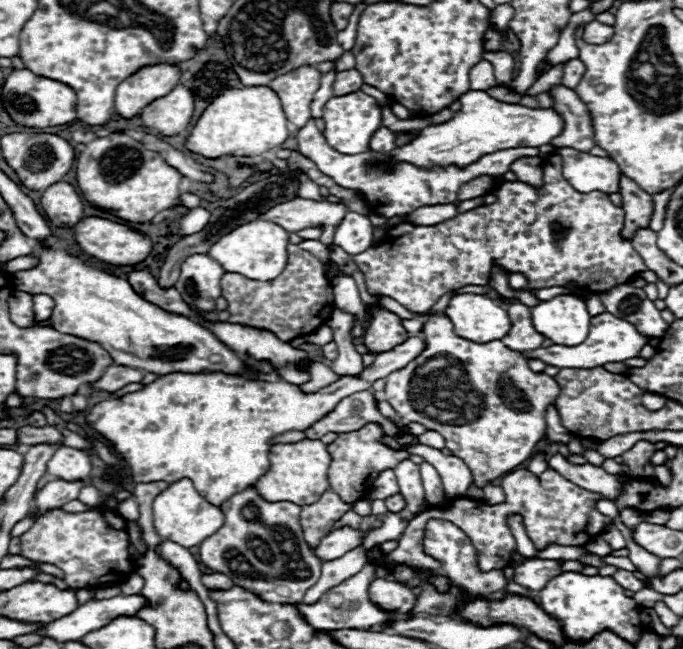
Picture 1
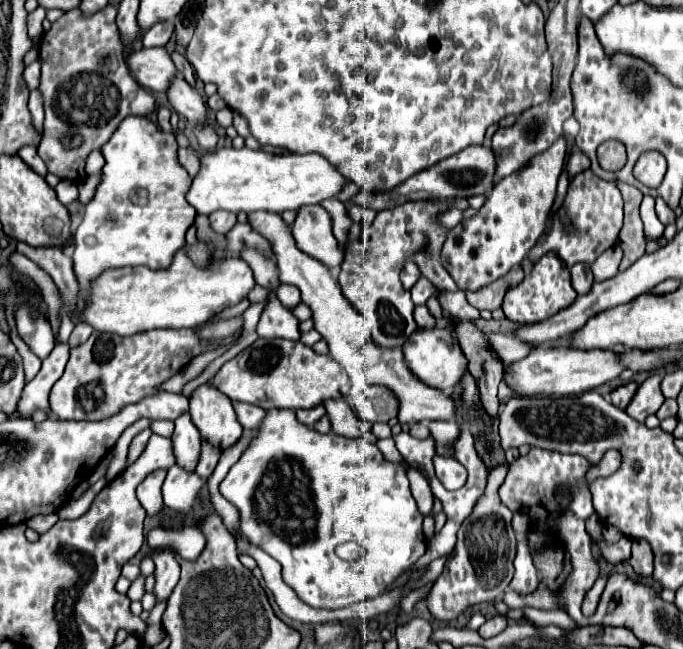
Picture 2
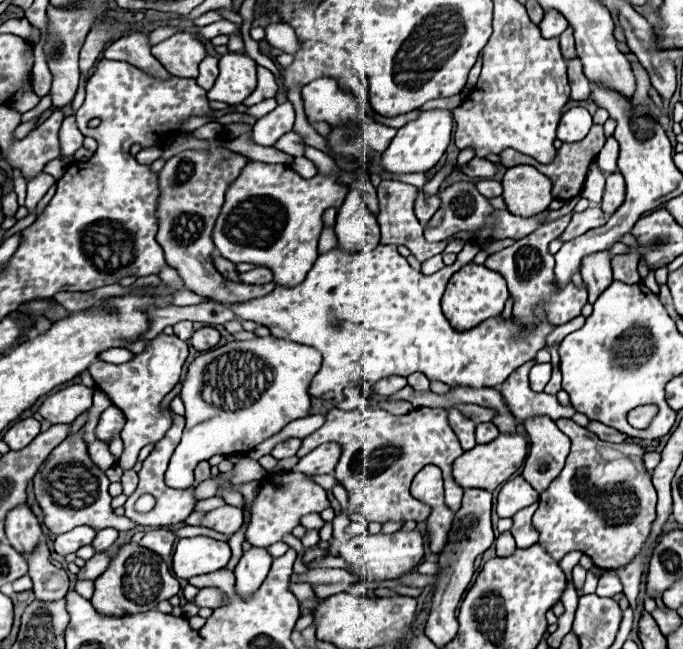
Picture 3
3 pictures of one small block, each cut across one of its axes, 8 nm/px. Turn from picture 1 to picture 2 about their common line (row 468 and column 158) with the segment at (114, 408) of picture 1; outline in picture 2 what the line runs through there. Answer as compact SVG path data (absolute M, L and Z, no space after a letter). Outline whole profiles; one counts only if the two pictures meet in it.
M124 118L116 134L102 146L106 164L102 168L102 182L94 198L86 204L84 218L74 232L74 272L82 286L88 290L92 278L108 268L118 266L138 266L164 268L172 260L172 254L184 246L184 234L194 224L196 210L188 206L184 190L192 178L182 166L176 166L176 136L172 132L162 132L150 118Z

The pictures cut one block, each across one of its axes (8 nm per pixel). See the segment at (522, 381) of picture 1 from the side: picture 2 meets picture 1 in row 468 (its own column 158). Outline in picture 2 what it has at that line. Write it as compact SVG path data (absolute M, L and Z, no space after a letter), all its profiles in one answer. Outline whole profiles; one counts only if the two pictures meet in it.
M156 470L138 486L138 500L150 516L158 516L164 510L164 502L162 502L164 478L166 478L166 470Z

